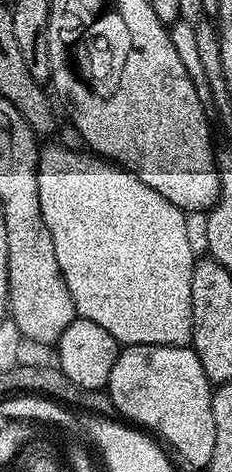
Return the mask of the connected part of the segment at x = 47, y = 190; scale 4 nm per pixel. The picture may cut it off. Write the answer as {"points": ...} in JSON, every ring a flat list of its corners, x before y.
{"points":[[55,144,44,147,39,154,41,212,53,236,57,262,69,286,76,313,82,319,97,322,97,326,109,330,109,334,113,334,113,338,123,346,190,345,193,340,191,283,197,253,191,249,188,217,183,209,173,206,169,198,157,194,157,190,153,190,153,186,145,183,134,171,98,155,90,155,74,152,71,148,58,148]]}

